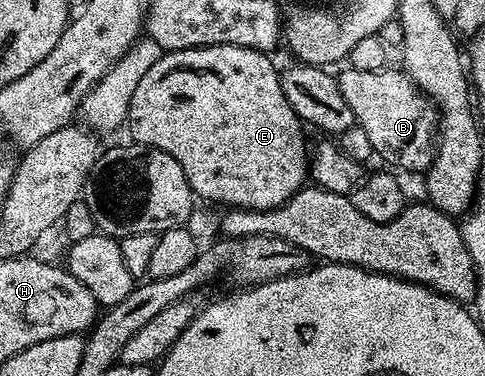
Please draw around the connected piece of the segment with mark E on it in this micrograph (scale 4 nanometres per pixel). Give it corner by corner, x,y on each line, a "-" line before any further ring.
204,45
201,49
175,49
166,52
153,64
151,71
143,75
139,87
135,87
135,95
131,97
127,126
134,142
138,145
148,145
150,149
158,149
171,155
183,167
183,175
187,175
189,185
198,198
206,197
209,201
218,201
221,207
234,209
274,209
291,195
306,188
311,177
311,149
305,146
305,129
294,102
289,102
286,86
281,83
281,73
273,66
273,61
268,52
260,49
248,49
238,45

